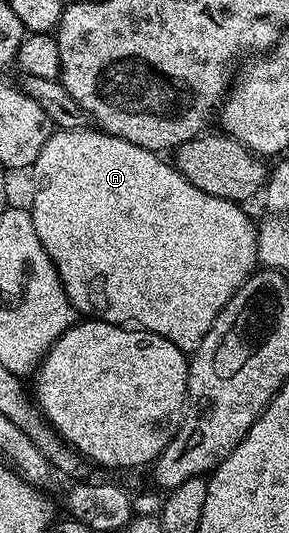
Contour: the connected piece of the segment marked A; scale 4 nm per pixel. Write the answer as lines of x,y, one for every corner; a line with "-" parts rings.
70,129
70,130
57,130
49,137
49,141
43,146
43,150
39,150
39,158
33,163
31,175
33,180
37,183
37,189
33,192
33,204
31,203
31,211
33,214
33,221
35,222
35,234
39,234
39,242
43,242
43,250
47,250
47,254
53,259
53,264
57,267
59,278
65,287
67,298
72,302
74,309
82,317
92,318
94,320
105,320
108,324
120,324
122,326
128,325
132,322
136,327
146,331
159,334
163,338
167,338
175,346
179,346
181,351
189,354
196,350
197,347
203,342
203,338
207,334
207,330
211,330
211,326
215,322
215,318
219,318
219,314
223,310
223,306
227,306
229,299
242,288
245,281
253,275
255,269
258,267
257,263
257,228
255,224
249,221
249,216
244,212
242,205
236,200
224,200
223,198
215,198
211,194
207,194
203,190
199,190
195,186
191,186
191,182
187,182
187,178
183,178
181,173
177,171
172,163
164,164
161,161
162,157
155,152
148,152
143,146
135,146
131,142
127,142
118,136
110,136
108,132
100,130
84,129

